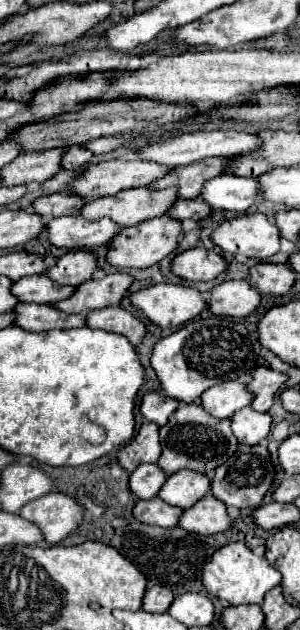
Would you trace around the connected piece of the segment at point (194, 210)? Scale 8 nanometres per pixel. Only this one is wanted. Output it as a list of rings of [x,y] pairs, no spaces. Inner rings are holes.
[[[178,199],[174,203],[174,207],[170,207],[170,213],[168,217],[174,217],[176,221],[186,221],[186,219],[194,219],[194,221],[200,221],[204,219],[206,215],[210,213],[210,207],[202,201],[196,201],[196,199]]]

